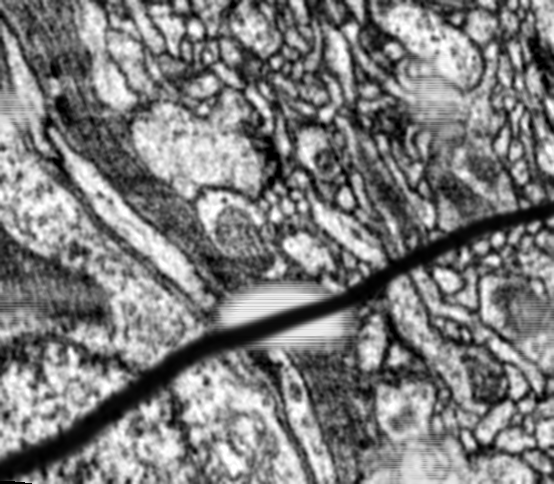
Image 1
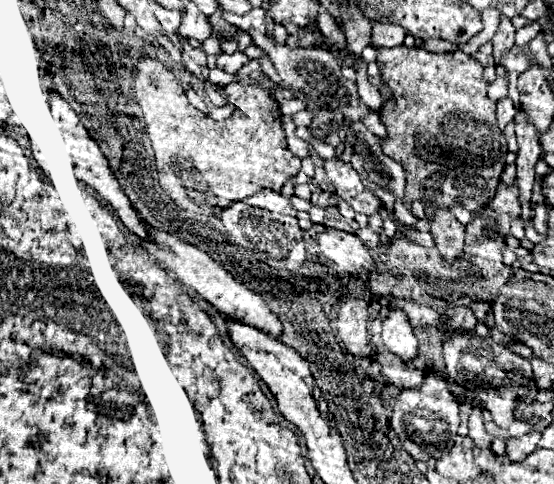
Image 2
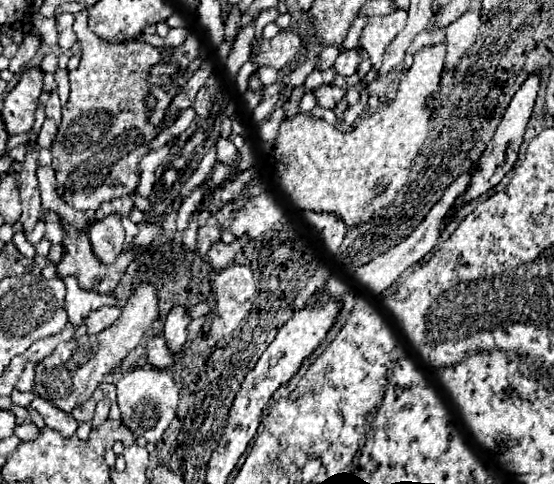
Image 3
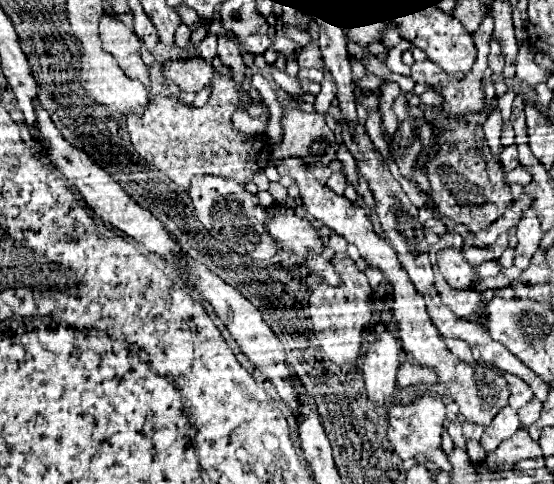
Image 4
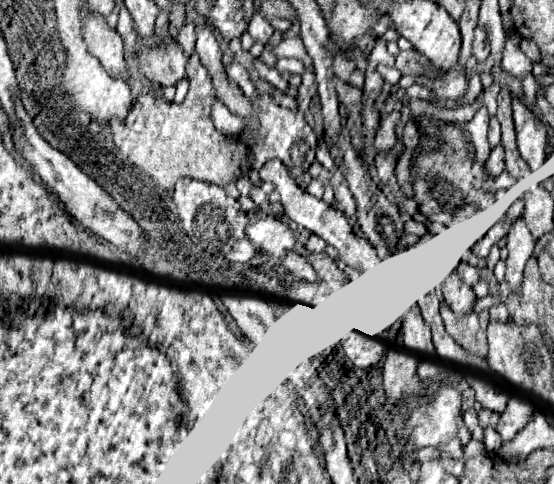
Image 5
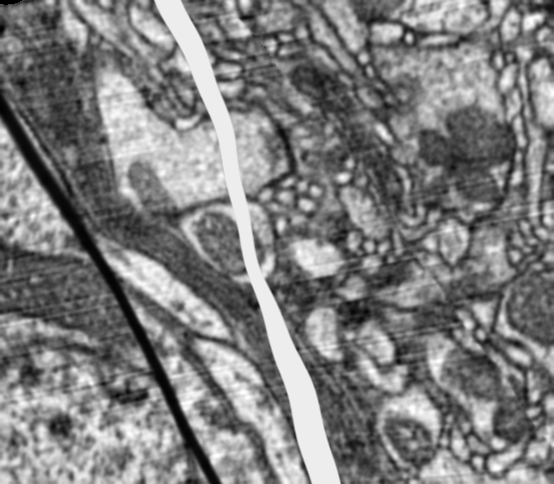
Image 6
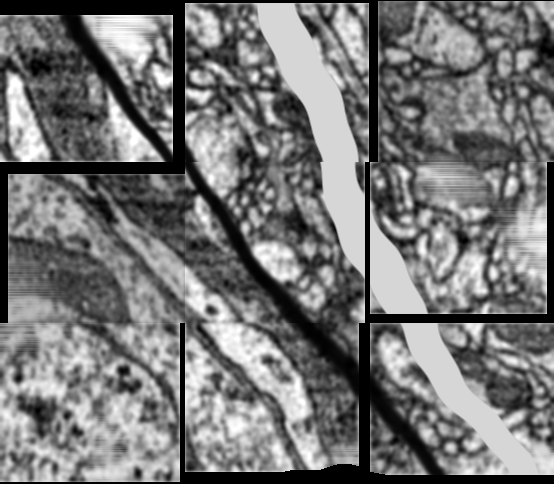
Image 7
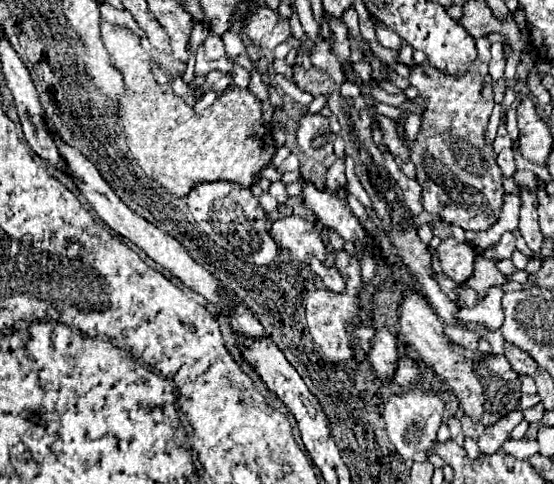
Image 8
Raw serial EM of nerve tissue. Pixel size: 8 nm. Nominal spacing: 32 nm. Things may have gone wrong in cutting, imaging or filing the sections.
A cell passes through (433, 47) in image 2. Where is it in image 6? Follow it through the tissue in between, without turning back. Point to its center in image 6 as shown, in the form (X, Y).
(427, 40)

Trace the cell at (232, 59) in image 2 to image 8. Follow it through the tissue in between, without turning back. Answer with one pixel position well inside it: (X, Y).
(215, 82)

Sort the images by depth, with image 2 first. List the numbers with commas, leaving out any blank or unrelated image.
2, 6, 7, 3, 8, 1, 4, 5

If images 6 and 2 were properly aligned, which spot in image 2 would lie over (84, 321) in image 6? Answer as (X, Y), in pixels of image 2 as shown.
(92, 327)

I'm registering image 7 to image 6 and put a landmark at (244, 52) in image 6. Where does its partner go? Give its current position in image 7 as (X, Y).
(217, 62)

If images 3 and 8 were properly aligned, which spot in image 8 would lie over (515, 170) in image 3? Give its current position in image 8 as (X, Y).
(27, 150)

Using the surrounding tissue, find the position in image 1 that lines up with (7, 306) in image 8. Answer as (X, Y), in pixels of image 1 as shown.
(16, 322)

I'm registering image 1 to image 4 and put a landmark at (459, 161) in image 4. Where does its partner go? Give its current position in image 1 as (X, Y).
(467, 177)

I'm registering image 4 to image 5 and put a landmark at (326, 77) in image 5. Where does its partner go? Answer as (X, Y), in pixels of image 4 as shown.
(344, 83)

